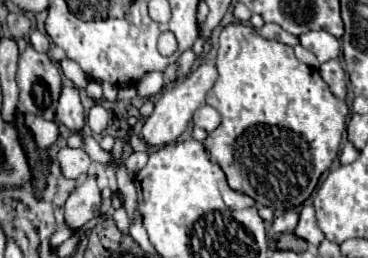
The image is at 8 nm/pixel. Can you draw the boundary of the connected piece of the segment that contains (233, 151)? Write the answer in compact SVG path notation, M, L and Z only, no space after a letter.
M242 22L222 28L216 68L218 80L206 94L206 104L220 112L222 124L204 140L210 160L220 164L232 190L248 194L258 206L268 206L276 214L298 208L314 192L322 172L326 172L338 156L340 140L346 130L348 104L330 92L316 68L302 64L294 56L292 46L268 40L260 36L256 28Z

